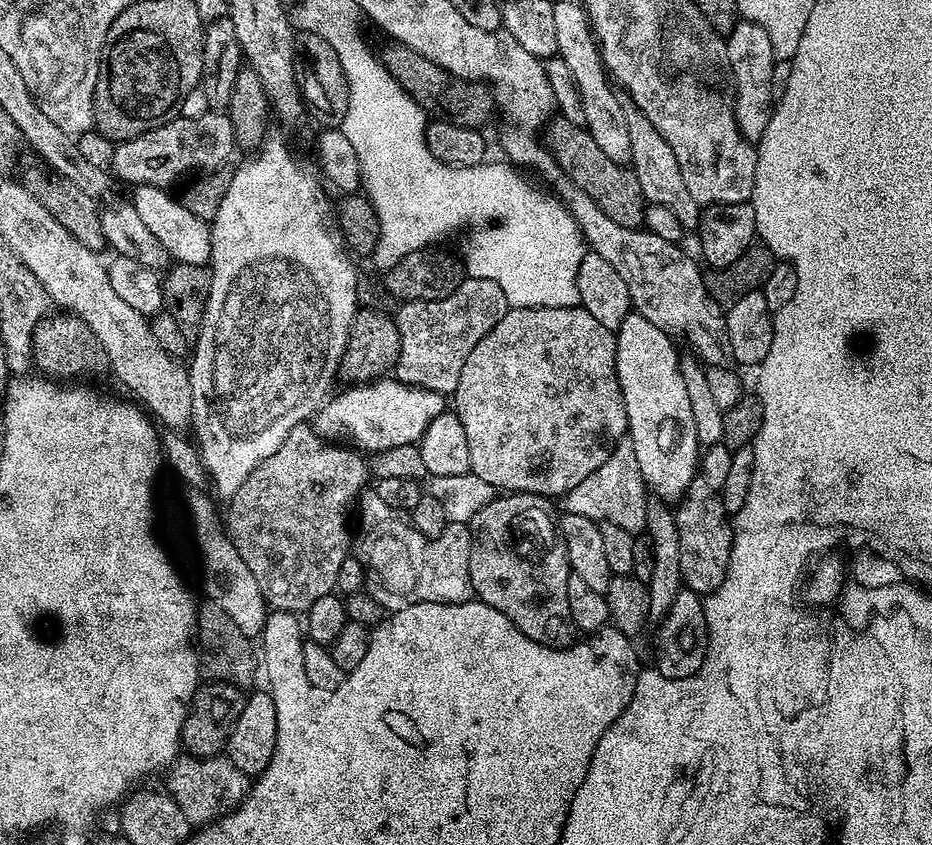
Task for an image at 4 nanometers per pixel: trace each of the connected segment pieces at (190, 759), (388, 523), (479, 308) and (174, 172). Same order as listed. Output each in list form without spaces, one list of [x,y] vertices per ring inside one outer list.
[[[224,754],[202,757],[181,755],[167,769],[167,776],[167,795],[178,802],[182,814],[186,814],[192,826],[203,826],[221,816],[227,816],[243,802],[250,787],[249,776],[242,774],[242,770],[238,770],[238,766],[234,766],[234,762],[230,762]]]
[[[375,490],[359,497],[360,525],[354,528],[354,556],[364,568],[363,591],[389,613],[422,602],[461,604],[473,599],[470,582],[472,529],[467,524],[448,524],[442,534],[431,538],[413,528]]]
[[[465,278],[446,298],[405,300],[394,312],[400,353],[394,369],[395,379],[410,387],[424,388],[441,394],[455,393],[462,366],[470,350],[490,334],[510,305],[493,280]]]
[[[210,110],[200,118],[179,115],[154,130],[146,130],[146,134],[138,134],[138,138],[119,141],[110,171],[117,181],[125,180],[129,186],[149,184],[167,189],[168,184],[174,183],[191,168],[215,170],[227,165],[235,143],[232,123],[223,111]]]

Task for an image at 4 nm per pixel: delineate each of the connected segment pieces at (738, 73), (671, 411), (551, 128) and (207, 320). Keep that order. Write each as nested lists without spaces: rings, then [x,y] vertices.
[[[741,19],[732,27],[732,31],[727,33],[726,43],[738,130],[747,140],[758,142],[770,122],[774,107],[770,94],[770,78],[774,78],[774,66],[777,62],[774,46],[770,46],[770,38],[767,37],[766,30],[762,30],[762,26],[745,19]]]
[[[635,310],[629,312],[622,326],[615,329],[614,335],[616,338],[616,373],[628,415],[626,436],[634,446],[634,458],[638,458],[638,466],[644,475],[645,485],[661,501],[679,502],[684,499],[692,481],[697,479],[702,455],[698,434],[694,434],[694,413],[690,407],[686,382],[682,382],[680,373],[681,353],[676,352],[675,346],[672,345],[675,344],[673,337],[658,326],[654,326],[654,322],[642,318]]]
[[[559,114],[553,115],[546,125],[542,140],[561,173],[572,180],[574,186],[590,194],[606,218],[627,228],[640,228],[643,225],[646,201],[640,193],[638,178],[632,173],[631,167],[606,158],[605,152],[594,143],[594,138],[590,138],[588,129],[583,124],[570,122]]]
[[[269,135],[249,160],[241,162],[234,168],[230,178],[230,186],[222,198],[222,206],[218,206],[218,214],[210,221],[212,230],[212,258],[210,261],[210,290],[204,303],[204,313],[200,323],[200,331],[194,337],[196,349],[192,352],[192,364],[187,365],[190,378],[190,398],[192,399],[191,435],[200,457],[200,467],[210,477],[210,488],[221,496],[224,502],[232,499],[238,486],[246,482],[248,475],[294,430],[315,416],[317,408],[329,399],[328,387],[332,379],[337,379],[340,370],[340,359],[348,345],[348,335],[358,311],[356,304],[356,268],[351,264],[349,253],[346,251],[341,237],[334,231],[330,223],[330,204],[324,197],[325,185],[315,167],[307,168],[302,161],[296,160],[294,153],[288,149],[288,144],[280,136]]]

